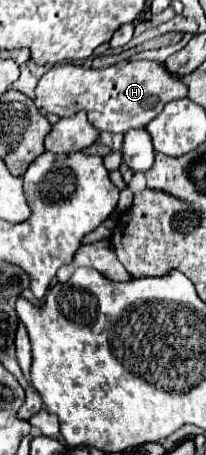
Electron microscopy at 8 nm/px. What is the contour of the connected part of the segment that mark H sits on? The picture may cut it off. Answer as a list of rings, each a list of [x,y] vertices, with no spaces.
[[[131,60],[131,62],[121,62],[103,70],[93,70],[81,64],[57,64],[53,68],[49,68],[35,90],[35,104],[43,110],[43,112],[51,112],[57,114],[59,118],[69,118],[75,116],[79,110],[85,110],[89,116],[89,122],[97,128],[97,130],[107,130],[107,132],[127,132],[129,128],[143,128],[149,120],[153,120],[167,102],[171,100],[179,100],[187,96],[187,86],[173,74],[167,72],[167,68],[155,60]]]

